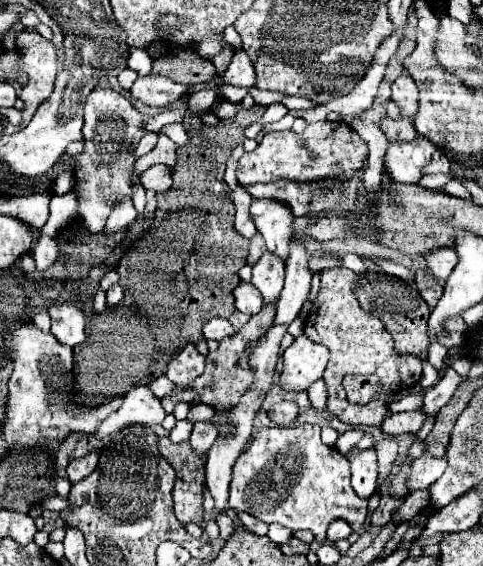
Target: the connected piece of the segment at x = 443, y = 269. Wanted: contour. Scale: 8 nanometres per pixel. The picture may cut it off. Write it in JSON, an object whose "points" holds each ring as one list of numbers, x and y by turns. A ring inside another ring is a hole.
{"points":[[443,247,443,249,429,251,429,253,425,255,425,263,427,263,427,269,429,269,437,279,445,281,445,279,451,275,455,263,457,263,455,251,453,251,451,247]]}

